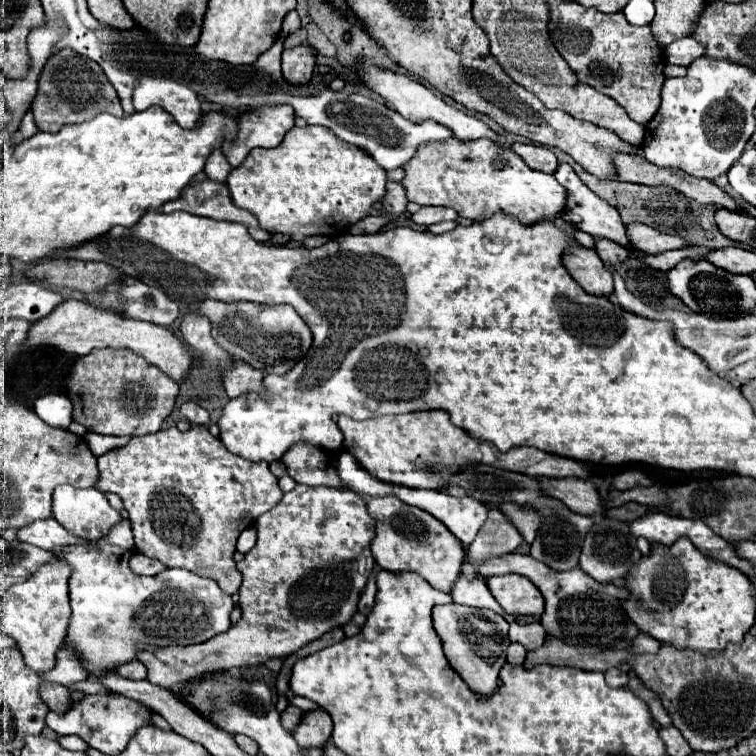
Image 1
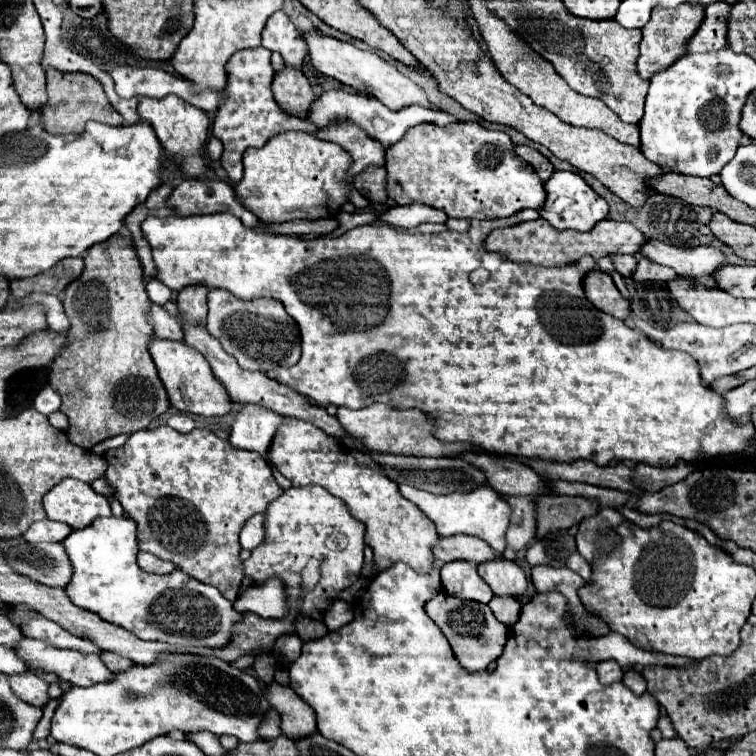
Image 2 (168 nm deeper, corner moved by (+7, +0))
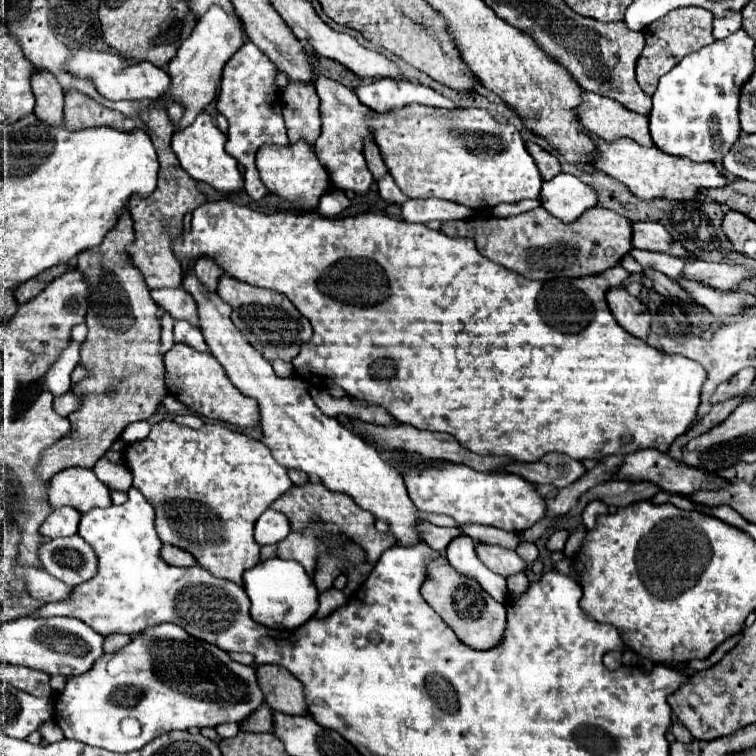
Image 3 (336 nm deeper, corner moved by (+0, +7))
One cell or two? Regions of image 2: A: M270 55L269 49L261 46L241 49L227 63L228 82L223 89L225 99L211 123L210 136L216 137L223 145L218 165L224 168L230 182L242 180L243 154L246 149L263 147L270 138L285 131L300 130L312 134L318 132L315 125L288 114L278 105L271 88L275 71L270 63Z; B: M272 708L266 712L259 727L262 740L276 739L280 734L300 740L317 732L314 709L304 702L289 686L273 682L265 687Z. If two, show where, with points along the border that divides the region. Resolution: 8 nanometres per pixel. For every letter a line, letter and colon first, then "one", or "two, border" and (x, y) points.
A: one
B: two, border (272, 707), (280, 717), (282, 733)

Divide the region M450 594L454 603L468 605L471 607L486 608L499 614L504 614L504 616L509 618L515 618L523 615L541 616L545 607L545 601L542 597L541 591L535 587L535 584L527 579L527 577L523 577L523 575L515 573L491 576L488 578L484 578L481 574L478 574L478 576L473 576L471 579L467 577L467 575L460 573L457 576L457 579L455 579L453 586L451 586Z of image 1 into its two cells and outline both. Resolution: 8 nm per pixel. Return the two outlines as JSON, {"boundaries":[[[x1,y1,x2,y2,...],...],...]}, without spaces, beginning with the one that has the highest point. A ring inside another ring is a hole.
{"boundaries":[[[460,573,453,586,451,586,450,594,454,603,486,608,499,614,504,614,503,608,500,608,499,603,489,591,486,578,481,574,470,579,467,575]],[[508,573,488,577,486,583,500,608,503,608,504,616,542,615,545,601,541,591,527,577]]]}

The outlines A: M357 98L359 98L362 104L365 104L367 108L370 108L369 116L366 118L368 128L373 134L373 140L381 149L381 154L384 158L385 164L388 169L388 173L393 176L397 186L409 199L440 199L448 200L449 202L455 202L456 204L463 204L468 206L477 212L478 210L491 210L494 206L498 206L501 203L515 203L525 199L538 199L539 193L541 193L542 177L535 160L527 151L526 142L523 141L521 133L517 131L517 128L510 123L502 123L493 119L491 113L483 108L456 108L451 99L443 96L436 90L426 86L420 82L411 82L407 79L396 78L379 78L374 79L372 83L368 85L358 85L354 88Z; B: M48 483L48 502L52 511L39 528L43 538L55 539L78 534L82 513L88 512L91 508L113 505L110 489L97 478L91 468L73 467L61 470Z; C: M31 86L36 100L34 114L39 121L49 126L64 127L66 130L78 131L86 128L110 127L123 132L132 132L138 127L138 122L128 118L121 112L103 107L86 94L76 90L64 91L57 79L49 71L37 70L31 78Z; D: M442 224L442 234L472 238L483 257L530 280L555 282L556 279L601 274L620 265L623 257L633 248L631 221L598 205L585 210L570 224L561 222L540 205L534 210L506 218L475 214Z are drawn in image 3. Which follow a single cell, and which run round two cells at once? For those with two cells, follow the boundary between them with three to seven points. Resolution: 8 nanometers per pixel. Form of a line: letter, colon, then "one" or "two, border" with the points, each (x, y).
A: two, border (455, 108), (436, 107), (411, 102), (386, 111), (370, 110)
B: two, border (52, 509), (61, 506), (71, 506), (81, 513)
C: two, border (65, 92), (63, 96), (62, 126)
D: one

